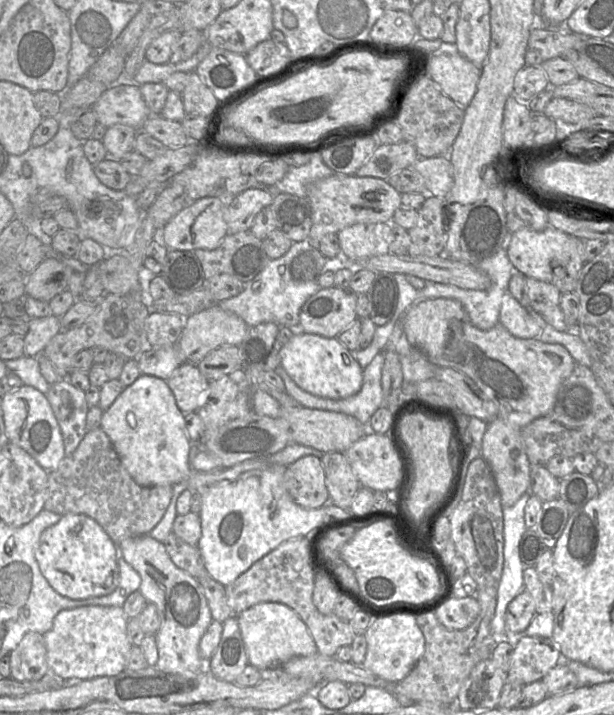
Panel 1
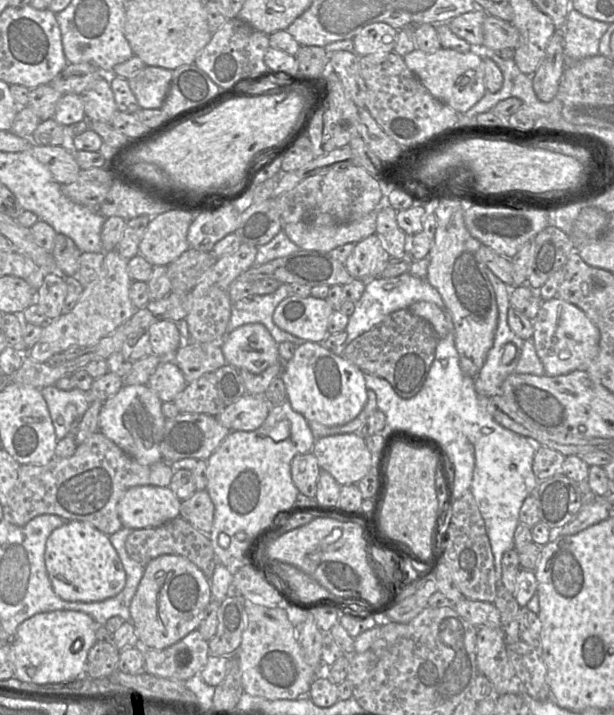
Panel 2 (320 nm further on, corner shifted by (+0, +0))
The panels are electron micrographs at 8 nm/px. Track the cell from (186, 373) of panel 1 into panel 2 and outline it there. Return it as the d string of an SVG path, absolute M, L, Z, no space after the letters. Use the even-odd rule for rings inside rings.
M162 362L150 377L147 386L162 402L173 402L187 384L181 370L174 362Z

